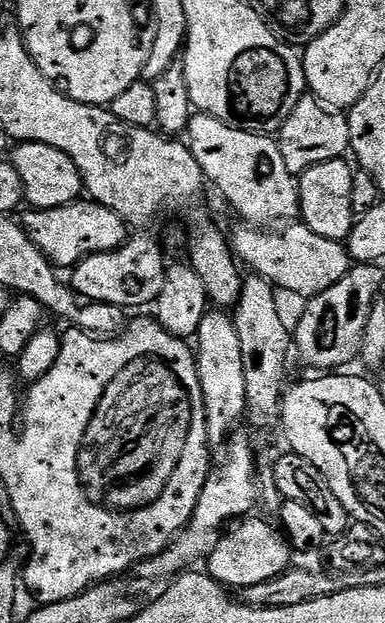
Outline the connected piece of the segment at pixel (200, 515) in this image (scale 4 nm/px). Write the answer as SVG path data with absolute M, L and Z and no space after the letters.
M238 435L226 444L227 460L224 461L223 467L216 466L208 475L193 517L160 555L142 564L141 571L145 574L152 575L155 579L161 578L162 575L175 577L194 568L191 567L194 563L202 564L219 544L220 534L228 526L227 519L242 520L250 512L247 510L257 503L257 455L251 452L246 437Z

